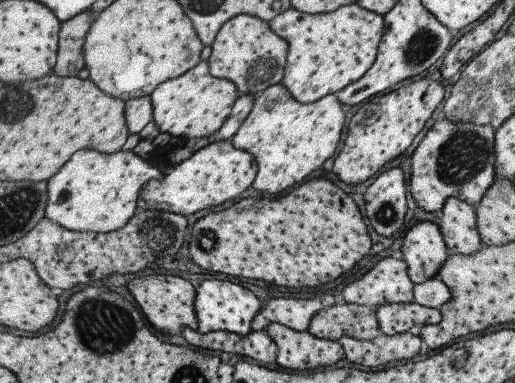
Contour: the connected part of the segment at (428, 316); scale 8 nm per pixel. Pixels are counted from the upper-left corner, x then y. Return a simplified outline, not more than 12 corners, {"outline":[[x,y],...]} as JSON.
{"outline":[[384,303],[376,316],[392,336],[438,324],[440,309]]}

